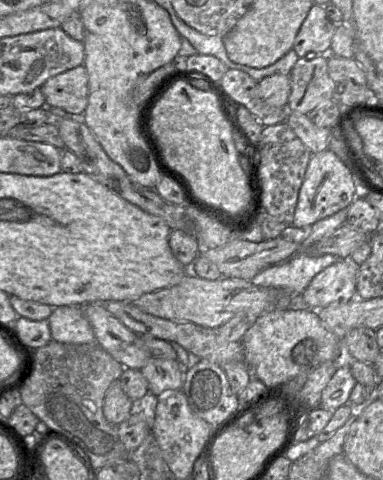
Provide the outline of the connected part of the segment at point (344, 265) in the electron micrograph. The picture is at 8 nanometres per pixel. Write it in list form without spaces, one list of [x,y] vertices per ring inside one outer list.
[[[350,259],[339,260],[319,272],[301,293],[310,309],[343,304],[357,296],[359,265]]]

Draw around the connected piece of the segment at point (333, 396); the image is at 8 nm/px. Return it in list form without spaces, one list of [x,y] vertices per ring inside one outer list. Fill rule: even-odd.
[[[345,359],[338,362],[334,375],[322,391],[321,408],[335,411],[340,406],[349,403],[350,393],[356,384],[356,380],[350,370],[349,361],[350,359]]]

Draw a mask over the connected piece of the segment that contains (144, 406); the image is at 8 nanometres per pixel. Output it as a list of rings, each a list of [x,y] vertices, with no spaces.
[[[148,390],[144,397],[133,401],[130,415],[117,425],[119,438],[128,452],[135,451],[152,432],[157,401],[158,397]]]

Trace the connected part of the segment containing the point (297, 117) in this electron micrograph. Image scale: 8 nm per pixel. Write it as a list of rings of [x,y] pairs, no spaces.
[[[291,112],[286,123],[312,154],[328,149],[332,128],[317,127],[299,112]]]

